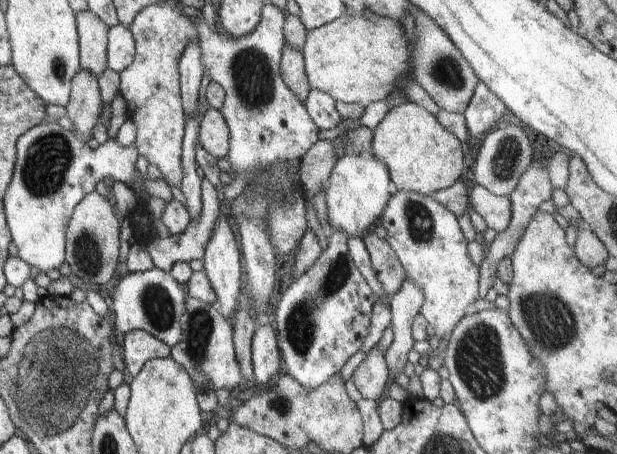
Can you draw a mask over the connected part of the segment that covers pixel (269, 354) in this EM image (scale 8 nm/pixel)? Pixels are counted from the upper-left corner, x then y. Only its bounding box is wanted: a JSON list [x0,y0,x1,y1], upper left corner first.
[251,324,281,385]

